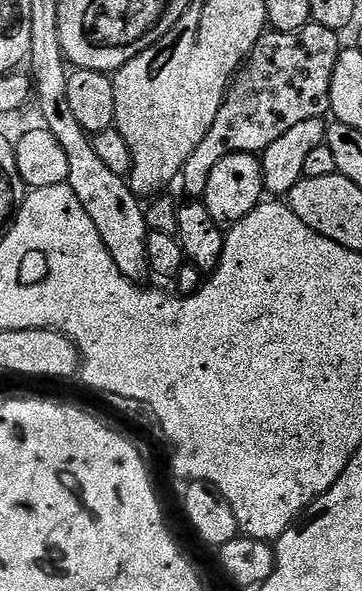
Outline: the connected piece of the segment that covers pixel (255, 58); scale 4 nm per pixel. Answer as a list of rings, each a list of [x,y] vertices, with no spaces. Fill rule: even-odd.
[[[313,24],[300,28],[300,32],[280,32],[270,30],[263,34],[262,39],[252,48],[250,57],[239,66],[226,89],[224,100],[220,104],[220,112],[216,112],[216,120],[212,128],[208,128],[208,136],[200,140],[196,152],[188,156],[180,175],[180,183],[187,190],[189,197],[201,199],[206,192],[208,176],[212,168],[224,156],[243,152],[261,152],[270,147],[273,142],[280,140],[288,128],[301,124],[309,118],[322,118],[330,108],[330,85],[332,72],[336,68],[336,60],[340,43],[335,31],[315,26]]]

